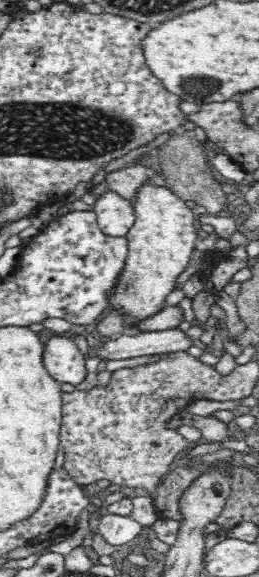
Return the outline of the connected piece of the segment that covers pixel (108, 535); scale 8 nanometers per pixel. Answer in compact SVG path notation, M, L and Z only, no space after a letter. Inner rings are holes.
M102 514L97 526L97 532L111 546L123 546L132 542L141 532L142 526L132 517L119 516L117 514Z

